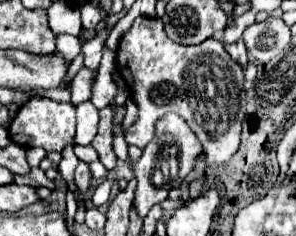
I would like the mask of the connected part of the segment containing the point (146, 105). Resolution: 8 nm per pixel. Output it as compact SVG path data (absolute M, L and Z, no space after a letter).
M138 17L134 21L132 29L120 39L120 45L116 51L116 71L128 83L132 99L138 107L138 117L136 117L134 125L128 127L128 131L126 131L126 141L130 145L144 149L150 143L150 139L154 137L154 123L166 111L176 111L178 115L182 115L186 119L190 129L198 135L208 163L226 163L238 151L240 125L242 125L242 119L246 113L244 73L242 73L242 67L234 59L228 57L222 41L206 39L204 43L198 43L192 47L178 45L168 39L168 35L164 33L164 25L158 17Z

